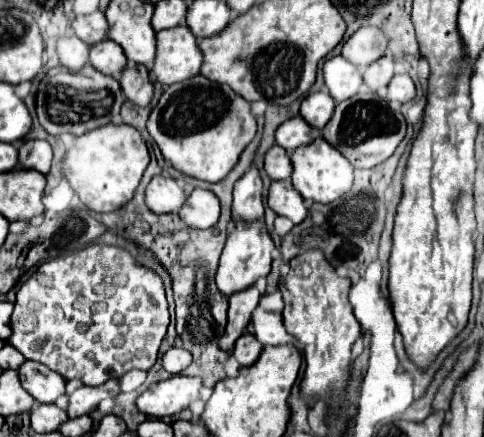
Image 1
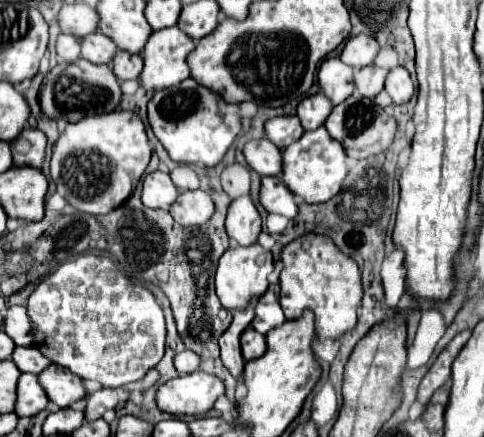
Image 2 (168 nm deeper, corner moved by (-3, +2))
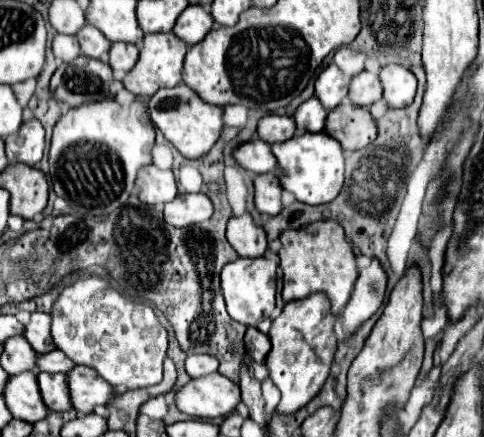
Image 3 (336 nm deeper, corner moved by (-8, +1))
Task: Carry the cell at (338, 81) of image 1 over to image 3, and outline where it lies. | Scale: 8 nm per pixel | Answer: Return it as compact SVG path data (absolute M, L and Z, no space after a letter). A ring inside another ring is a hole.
M330 63L314 83L314 97L320 99L320 103L326 107L326 111L334 109L346 99L350 77L346 77L334 63Z

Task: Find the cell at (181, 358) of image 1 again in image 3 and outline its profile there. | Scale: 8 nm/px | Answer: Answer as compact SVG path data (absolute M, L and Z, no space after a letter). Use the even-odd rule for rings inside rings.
M190 355L186 359L186 371L192 379L198 379L198 377L204 377L204 375L210 375L210 373L216 373L218 371L218 359L212 357L212 355Z

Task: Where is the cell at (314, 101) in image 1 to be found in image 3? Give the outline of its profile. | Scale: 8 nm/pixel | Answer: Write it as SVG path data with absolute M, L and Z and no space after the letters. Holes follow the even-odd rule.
M310 97L294 113L294 123L296 123L298 133L302 133L302 131L312 131L312 133L322 131L326 115L328 115L328 111L318 103L318 99Z

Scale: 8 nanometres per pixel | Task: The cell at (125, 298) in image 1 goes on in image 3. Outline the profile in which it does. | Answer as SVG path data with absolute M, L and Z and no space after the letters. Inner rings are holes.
M82 275L76 283L64 287L52 309L52 337L56 347L64 351L76 365L96 369L102 375L102 379L106 379L114 387L126 385L128 389L140 389L158 385L162 381L162 361L166 357L168 337L154 309L146 303L122 297L116 289L108 285L106 279L98 275Z

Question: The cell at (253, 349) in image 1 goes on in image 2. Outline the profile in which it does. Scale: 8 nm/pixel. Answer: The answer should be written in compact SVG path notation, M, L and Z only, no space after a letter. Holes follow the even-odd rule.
M247 328L241 334L241 352L245 360L255 360L261 358L261 354L265 352L265 336L259 334L253 328Z

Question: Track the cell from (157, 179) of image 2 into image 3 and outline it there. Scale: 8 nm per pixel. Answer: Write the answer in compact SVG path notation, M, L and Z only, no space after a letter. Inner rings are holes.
M148 165L138 171L136 187L138 199L148 205L164 205L176 197L176 181L172 171L162 171L156 165Z

